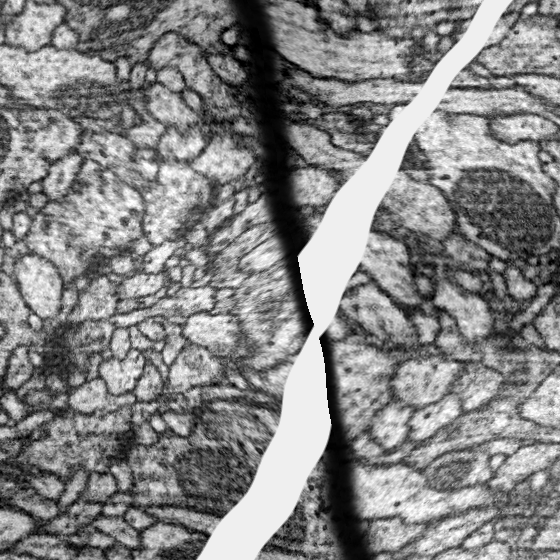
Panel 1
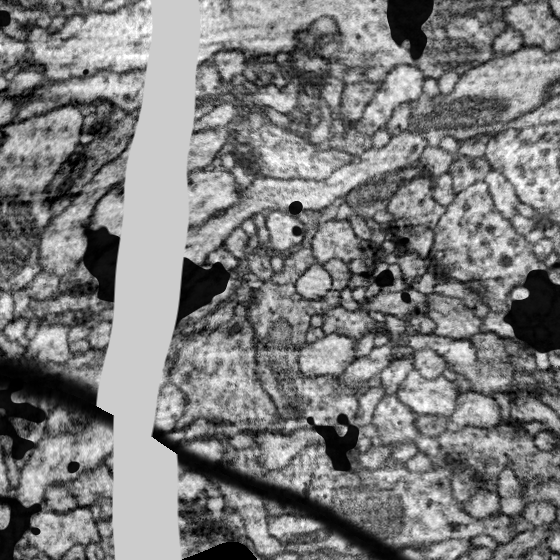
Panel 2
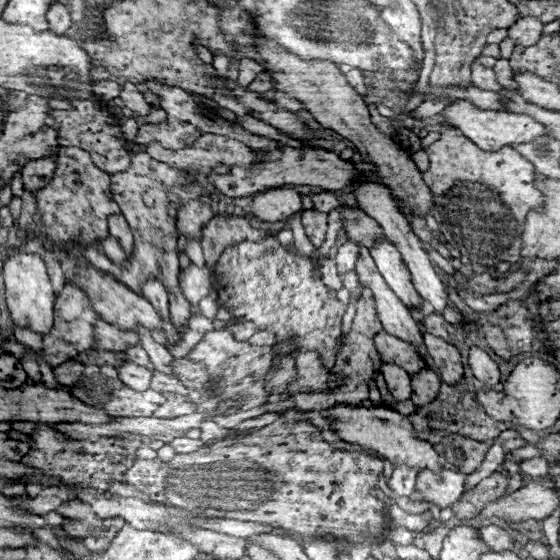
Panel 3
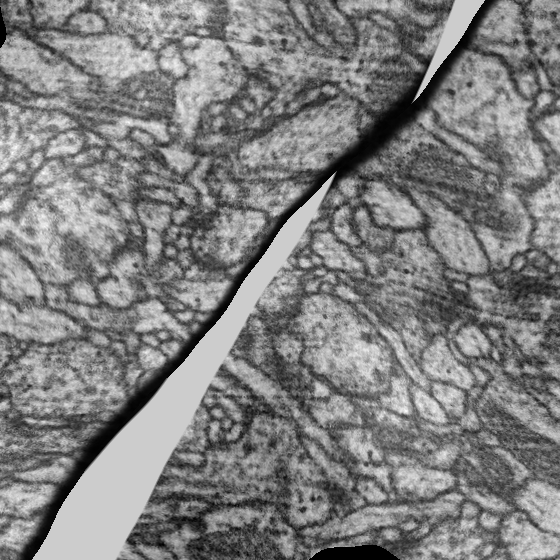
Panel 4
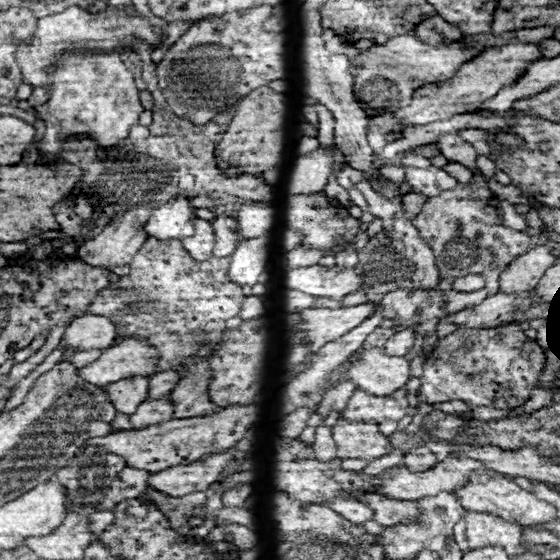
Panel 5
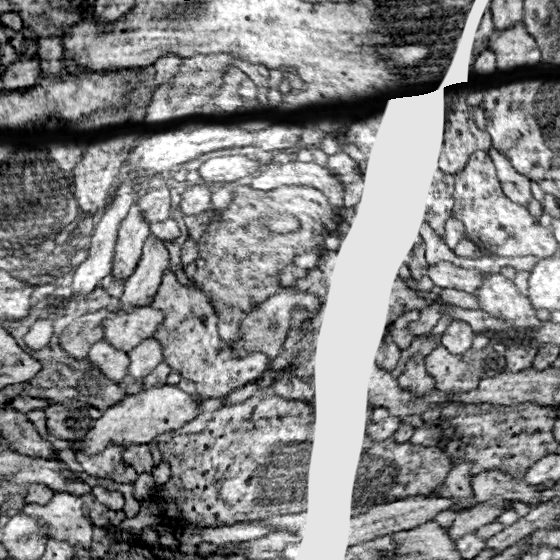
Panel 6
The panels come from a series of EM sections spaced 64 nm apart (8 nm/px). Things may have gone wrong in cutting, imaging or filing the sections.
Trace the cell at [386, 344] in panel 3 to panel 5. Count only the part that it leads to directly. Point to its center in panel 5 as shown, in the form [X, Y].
[133, 358]

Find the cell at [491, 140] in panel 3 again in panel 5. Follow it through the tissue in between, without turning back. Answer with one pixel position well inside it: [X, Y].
[6, 138]

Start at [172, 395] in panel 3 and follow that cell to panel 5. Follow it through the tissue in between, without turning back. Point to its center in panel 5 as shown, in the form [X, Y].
[357, 440]

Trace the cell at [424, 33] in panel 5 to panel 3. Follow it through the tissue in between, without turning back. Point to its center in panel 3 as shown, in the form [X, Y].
[58, 19]

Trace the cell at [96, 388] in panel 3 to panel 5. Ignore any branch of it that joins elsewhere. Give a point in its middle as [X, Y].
[378, 374]

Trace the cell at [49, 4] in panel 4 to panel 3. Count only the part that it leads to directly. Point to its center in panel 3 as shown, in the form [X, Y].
[24, 7]

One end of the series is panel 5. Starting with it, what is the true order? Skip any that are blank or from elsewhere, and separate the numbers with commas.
5, 4, 2, 1, 6, 3

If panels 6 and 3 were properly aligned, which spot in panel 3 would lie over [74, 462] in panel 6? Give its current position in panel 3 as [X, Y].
[460, 496]

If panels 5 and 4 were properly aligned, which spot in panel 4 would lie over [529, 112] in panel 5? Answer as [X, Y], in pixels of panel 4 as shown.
[1, 101]

